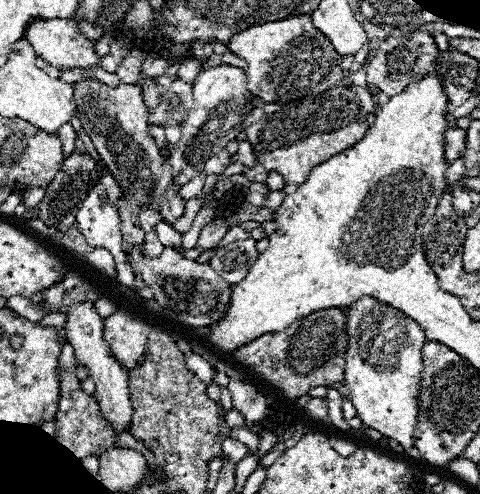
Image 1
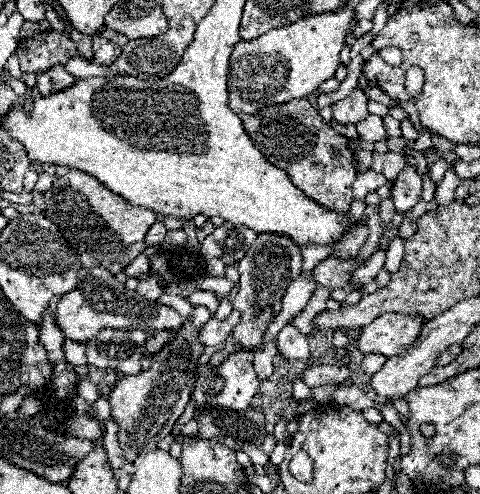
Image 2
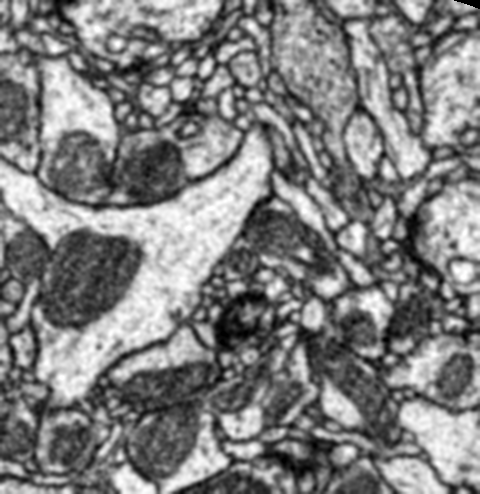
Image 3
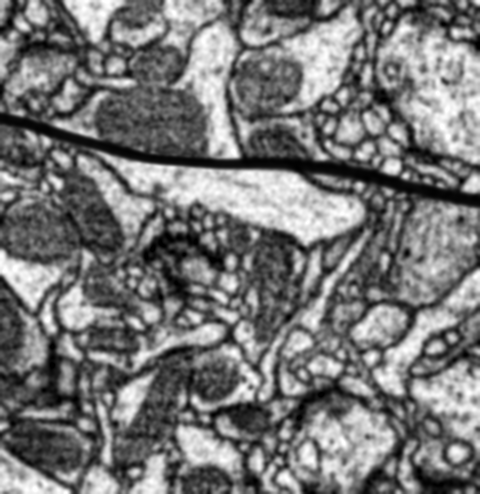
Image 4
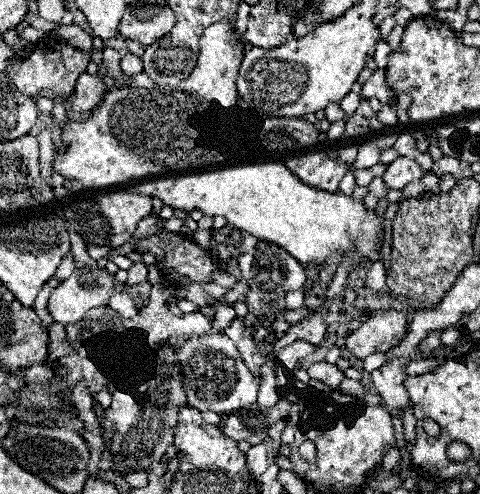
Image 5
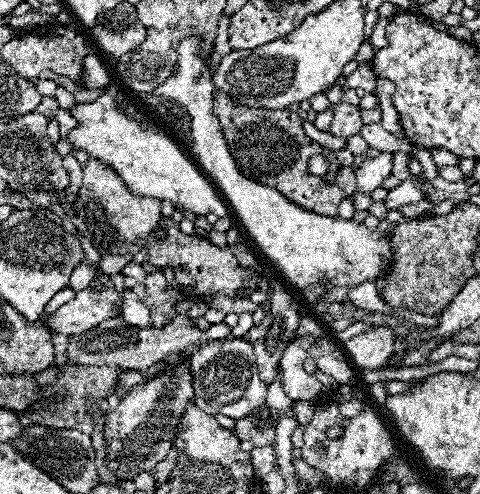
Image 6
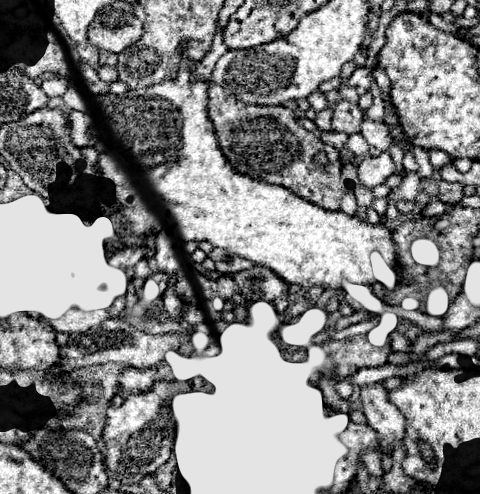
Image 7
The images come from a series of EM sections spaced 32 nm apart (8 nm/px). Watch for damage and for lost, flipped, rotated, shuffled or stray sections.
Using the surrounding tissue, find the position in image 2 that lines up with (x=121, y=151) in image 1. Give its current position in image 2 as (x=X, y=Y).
(x=173, y=384)

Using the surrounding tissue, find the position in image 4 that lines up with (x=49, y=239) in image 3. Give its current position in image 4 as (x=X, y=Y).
(x=180, y=81)

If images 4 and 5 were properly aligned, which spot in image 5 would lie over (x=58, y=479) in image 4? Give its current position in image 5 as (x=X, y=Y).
(x=53, y=484)

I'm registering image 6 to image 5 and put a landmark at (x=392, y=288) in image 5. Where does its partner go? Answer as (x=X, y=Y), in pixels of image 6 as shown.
(x=384, y=302)

